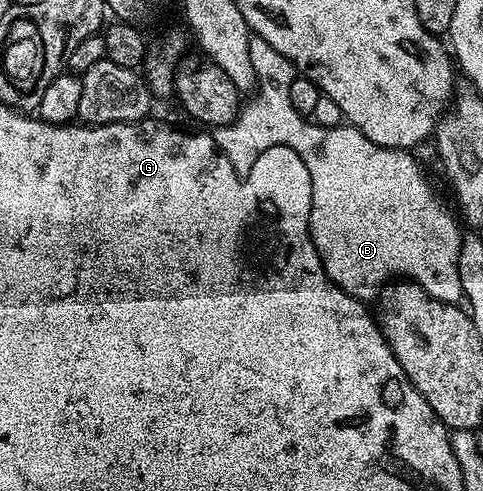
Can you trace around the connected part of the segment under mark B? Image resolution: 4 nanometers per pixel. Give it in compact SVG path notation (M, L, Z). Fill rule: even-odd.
M252 34L249 41L249 58L253 60L253 73L255 74L255 82L257 90L250 96L251 99L242 104L239 109L239 118L237 120L237 128L239 127L239 135L227 135L231 133L219 133L215 135L215 144L219 146L219 150L223 152L225 157L229 157L229 161L233 165L233 169L239 175L247 175L249 169L253 169L253 161L257 161L257 157L261 153L265 153L265 149L273 149L273 145L285 145L289 149L293 149L293 153L297 153L297 157L301 157L301 161L305 161L305 169L309 169L309 177L313 181L313 201L311 202L311 240L317 249L317 253L323 259L323 268L325 273L330 275L331 280L344 291L357 293L358 298L364 301L370 301L371 298L380 294L384 285L390 284L396 277L402 277L404 280L419 284L421 289L425 289L425 293L431 299L436 299L442 303L458 304L464 298L461 278L458 277L458 253L465 248L463 235L459 232L461 223L453 214L452 208L439 200L437 192L431 188L431 183L427 180L425 172L419 168L419 163L414 159L412 152L407 149L396 149L394 147L382 147L373 141L369 141L369 137L365 137L358 129L350 125L342 125L343 127L322 127L319 123L311 123L308 116L296 115L289 103L289 85L297 77L297 68L294 63L290 63L285 56L277 53L277 49L273 49L273 45L269 45L269 41L265 41L259 35Z

